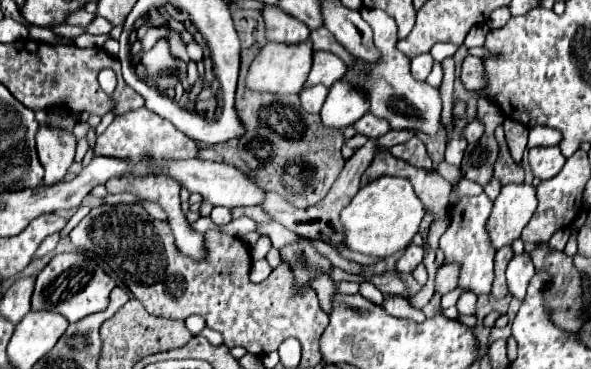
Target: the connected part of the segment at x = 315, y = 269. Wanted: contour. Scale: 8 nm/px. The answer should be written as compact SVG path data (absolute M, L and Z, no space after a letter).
M300 239L292 245L286 245L280 249L280 259L292 269L294 275L294 291L300 293L302 289L308 289L316 277L322 273L330 275L332 263L316 251L310 239Z

